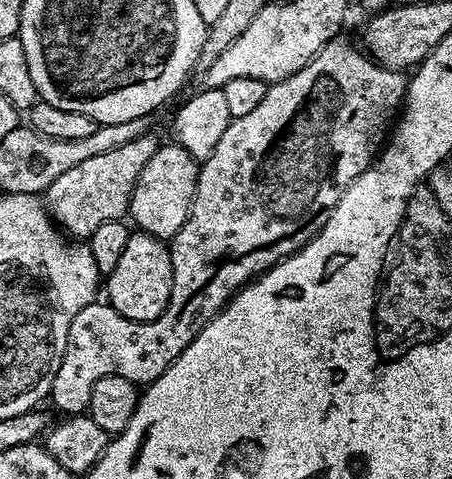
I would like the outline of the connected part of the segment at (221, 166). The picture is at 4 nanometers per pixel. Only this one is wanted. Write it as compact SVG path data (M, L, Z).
M335 39L328 42L307 65L300 67L300 71L288 75L288 79L273 82L256 108L248 111L248 115L240 115L231 120L228 131L224 131L224 135L220 135L220 143L216 143L212 155L201 162L198 171L198 186L194 192L194 202L190 208L190 214L184 227L180 227L180 231L168 245L174 282L170 292L170 301L167 303L165 311L155 321L133 321L124 315L115 313L108 303L102 303L102 305L95 303L81 309L76 315L76 319L72 319L72 327L68 327L68 343L64 351L64 359L60 363L60 371L56 371L56 379L50 388L49 400L54 401L55 407L62 412L60 414L85 414L89 407L89 397L92 395L93 385L104 376L123 376L124 379L134 382L138 387L145 387L160 375L164 375L164 371L184 351L184 347L188 347L192 343L192 339L196 339L198 332L230 302L231 297L239 289L249 285L253 278L265 273L284 258L291 257L299 247L305 245L311 237L316 236L322 230L324 223L328 223L330 213L336 207L336 203L340 203L340 195L344 195L347 187L352 185L367 167L374 164L387 140L388 130L406 100L408 77L405 72L379 65L357 44L349 45L348 42L342 40Z

